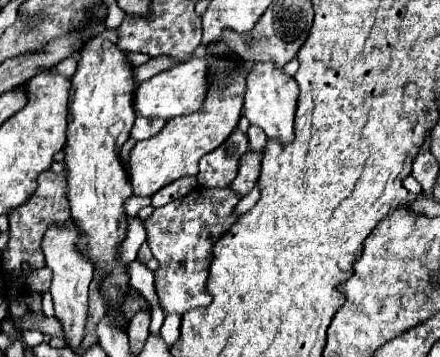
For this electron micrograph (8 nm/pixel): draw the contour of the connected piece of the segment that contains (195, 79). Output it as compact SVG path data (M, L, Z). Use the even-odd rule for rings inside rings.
M190 59L186 63L180 63L174 69L160 71L158 75L150 77L148 81L142 81L134 93L134 109L140 117L162 117L172 119L180 115L190 115L202 107L204 95L206 95L206 59Z

